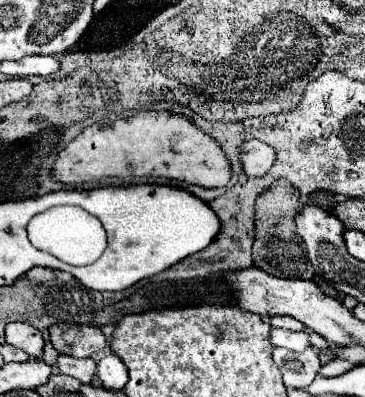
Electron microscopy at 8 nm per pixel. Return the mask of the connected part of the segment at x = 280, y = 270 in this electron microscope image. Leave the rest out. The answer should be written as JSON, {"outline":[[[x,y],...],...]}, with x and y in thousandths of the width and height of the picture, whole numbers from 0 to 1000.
{"outline":[[[762,451],[734,481],[701,501],[701,607],[696,607],[696,668],[718,683],[778,703],[855,703],[860,678],[844,657],[844,637],[827,597],[811,587],[805,542],[827,531],[816,481],[784,456]]]}

